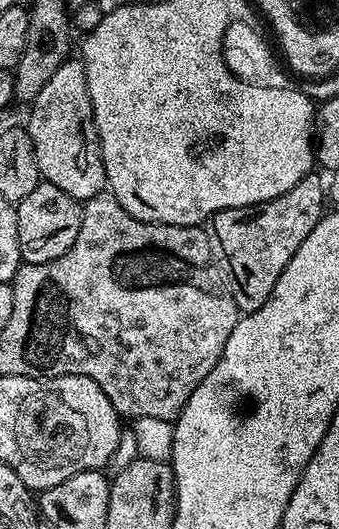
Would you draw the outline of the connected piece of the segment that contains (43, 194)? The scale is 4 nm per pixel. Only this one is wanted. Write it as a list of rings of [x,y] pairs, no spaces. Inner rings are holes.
[[[41,179],[38,187],[16,205],[16,222],[21,262],[26,265],[50,263],[58,259],[58,255],[70,251],[70,243],[78,239],[78,227],[82,227],[82,205],[66,195],[62,187],[54,187],[54,183]]]

